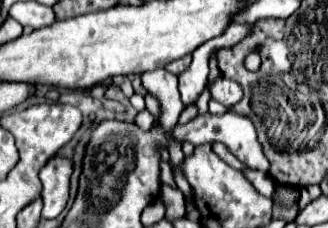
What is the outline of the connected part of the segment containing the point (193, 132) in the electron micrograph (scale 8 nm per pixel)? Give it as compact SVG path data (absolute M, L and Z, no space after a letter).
M230 111L224 113L224 115L204 113L204 115L200 115L200 117L192 119L192 121L186 123L186 125L176 125L174 131L172 131L172 135L174 135L176 139L180 139L180 141L182 141L182 139L188 139L192 145L222 141L222 143L230 149L230 153L232 153L236 159L240 159L246 167L268 173L268 161L266 161L266 157L264 157L264 153L262 153L262 147L260 147L258 139L256 139L256 129L254 129L252 121L250 121L248 117L244 117L244 115L236 115L236 113L230 113Z

